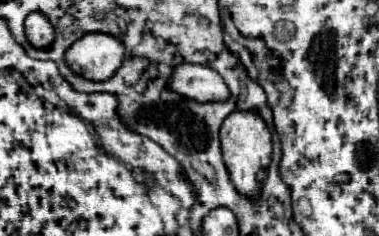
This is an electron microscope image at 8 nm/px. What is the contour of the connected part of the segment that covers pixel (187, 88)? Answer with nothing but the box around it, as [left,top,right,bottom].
[168,64,230,102]

